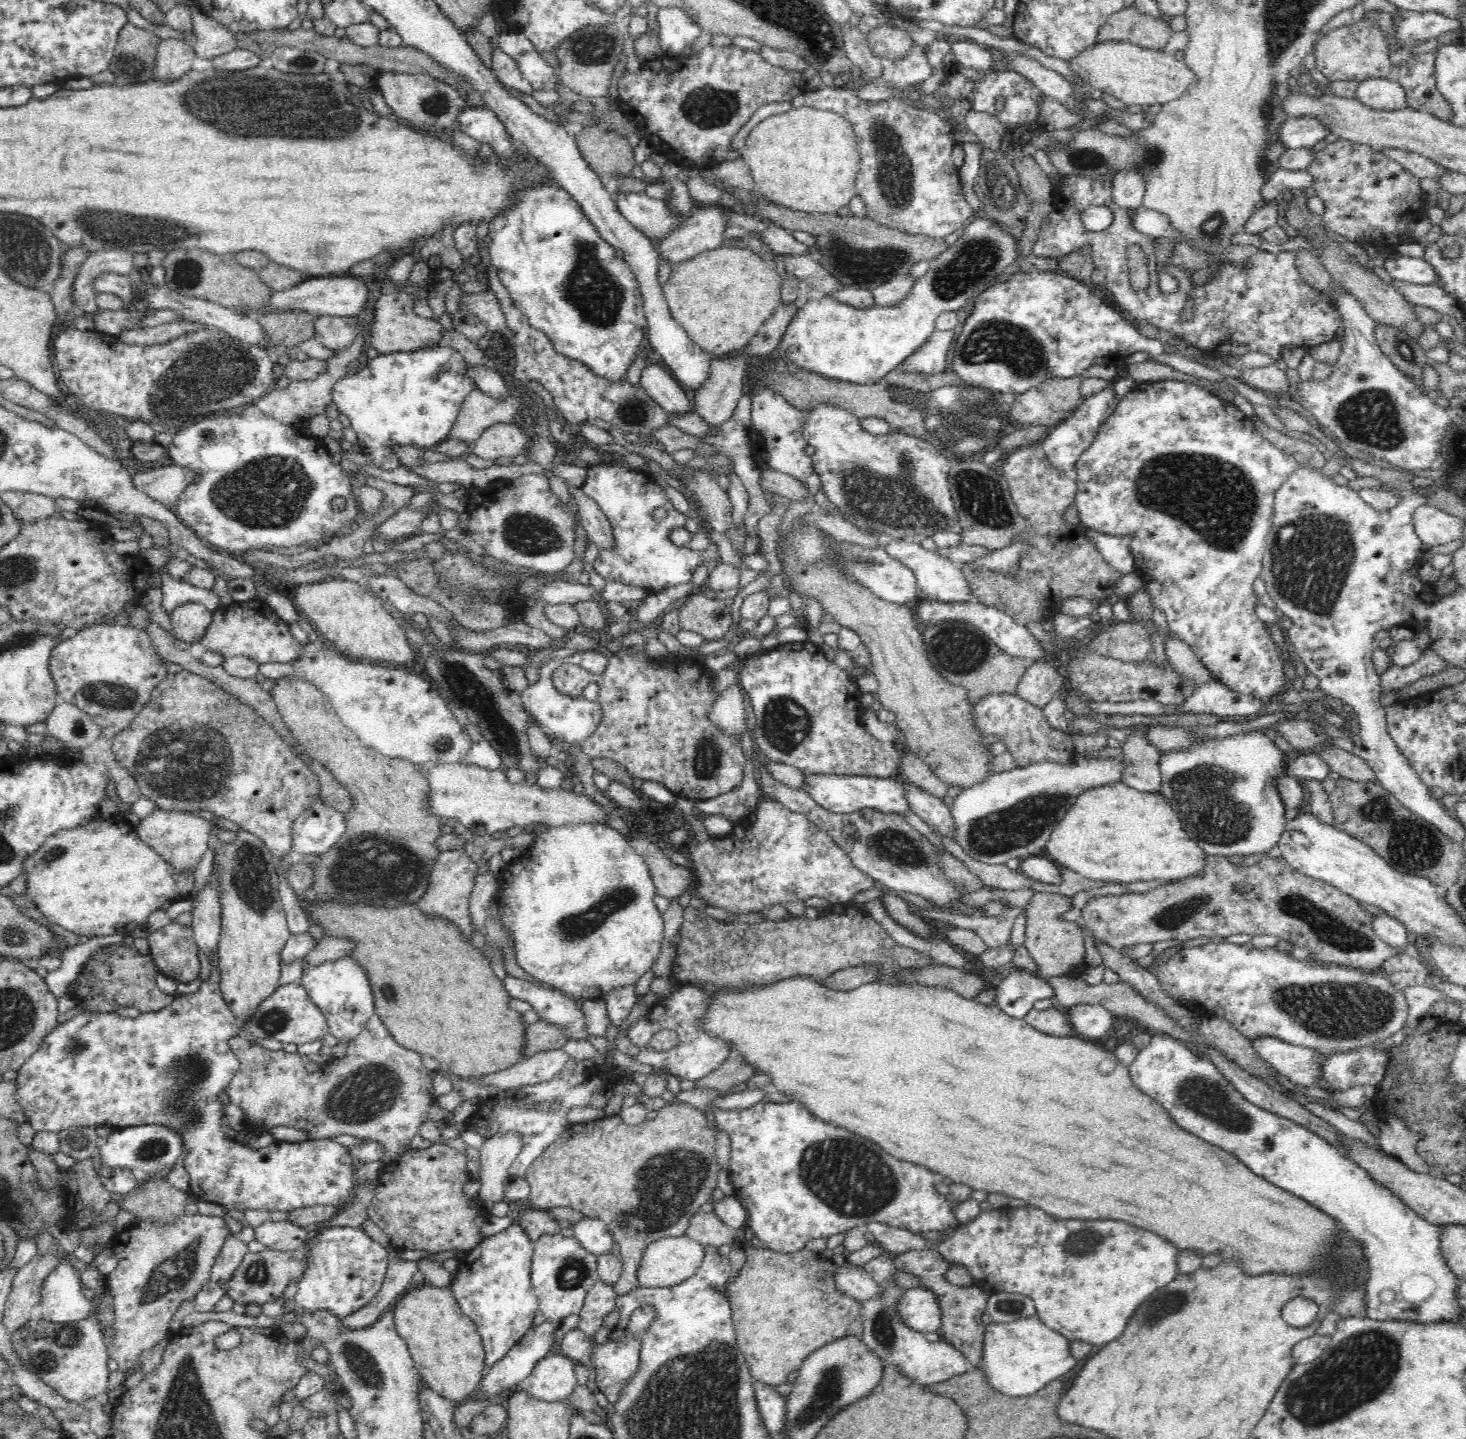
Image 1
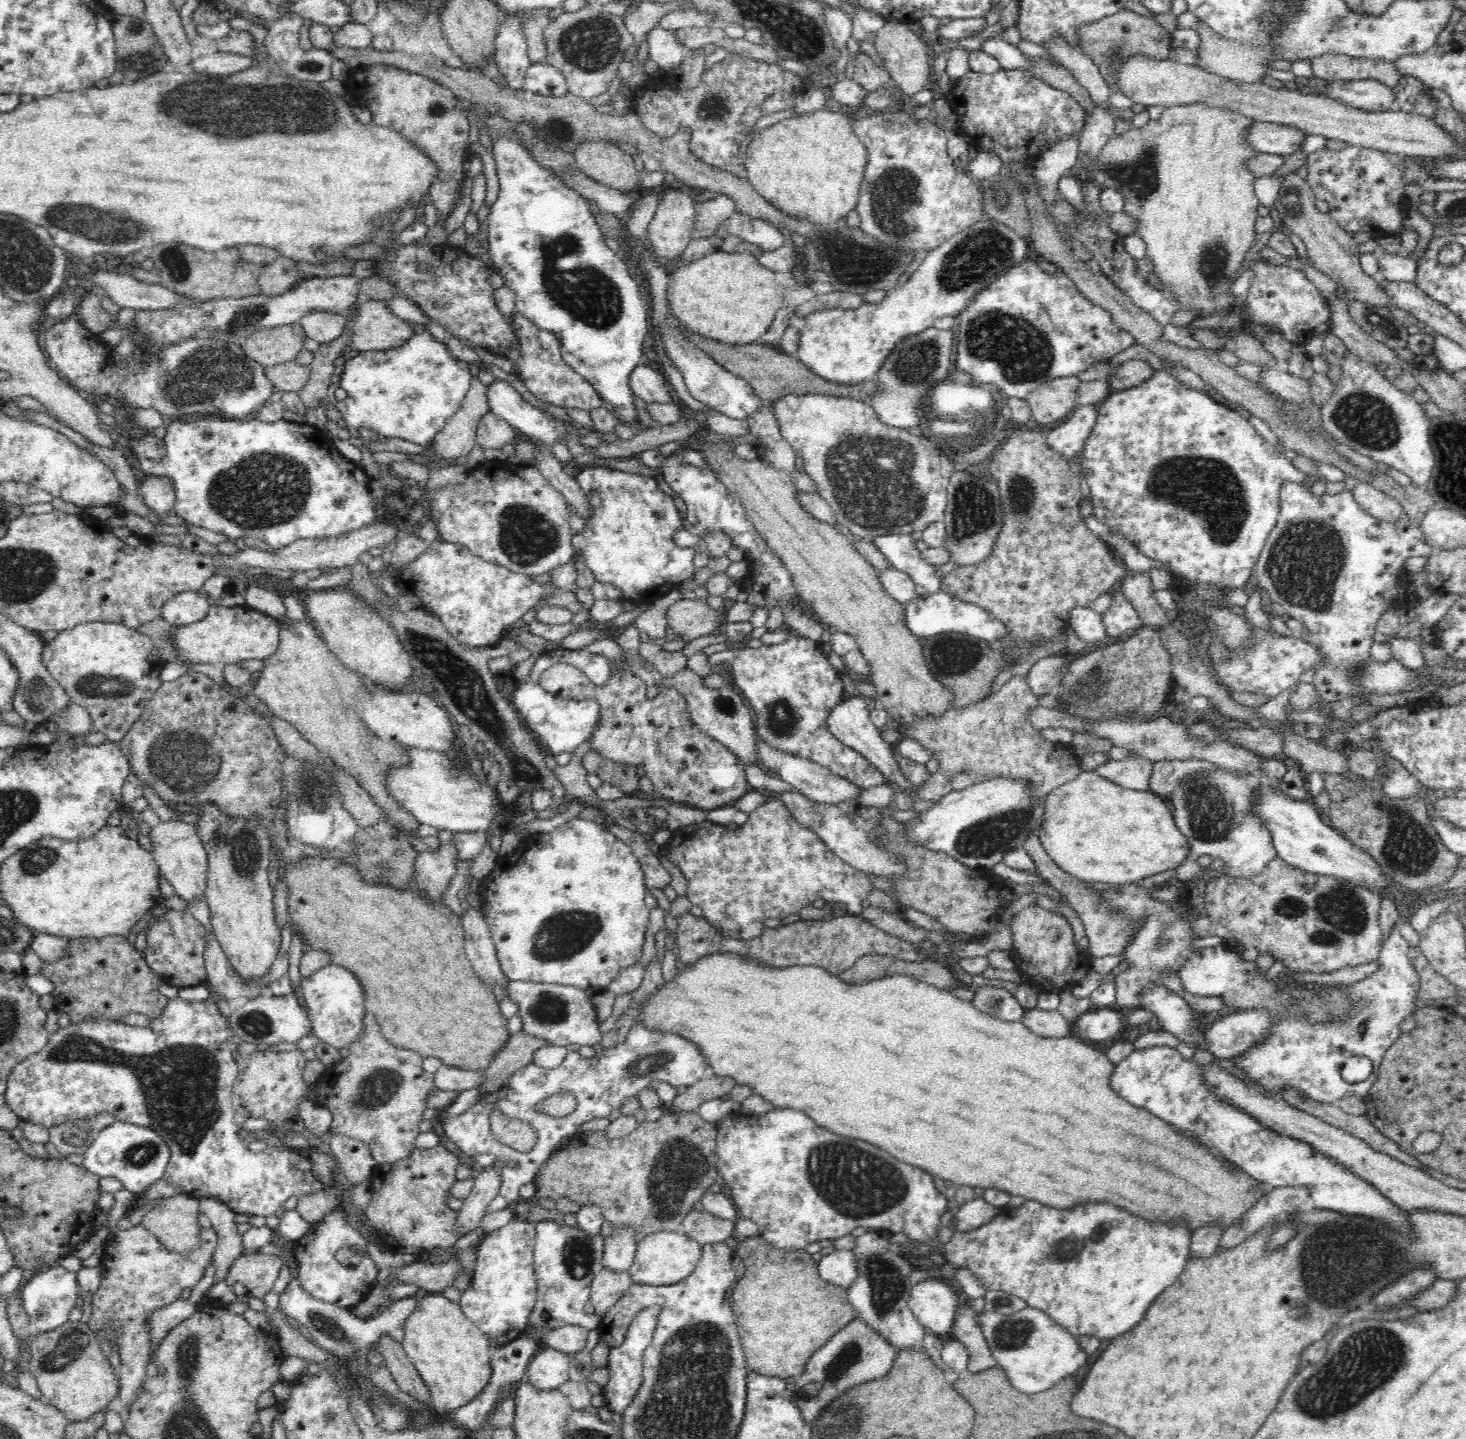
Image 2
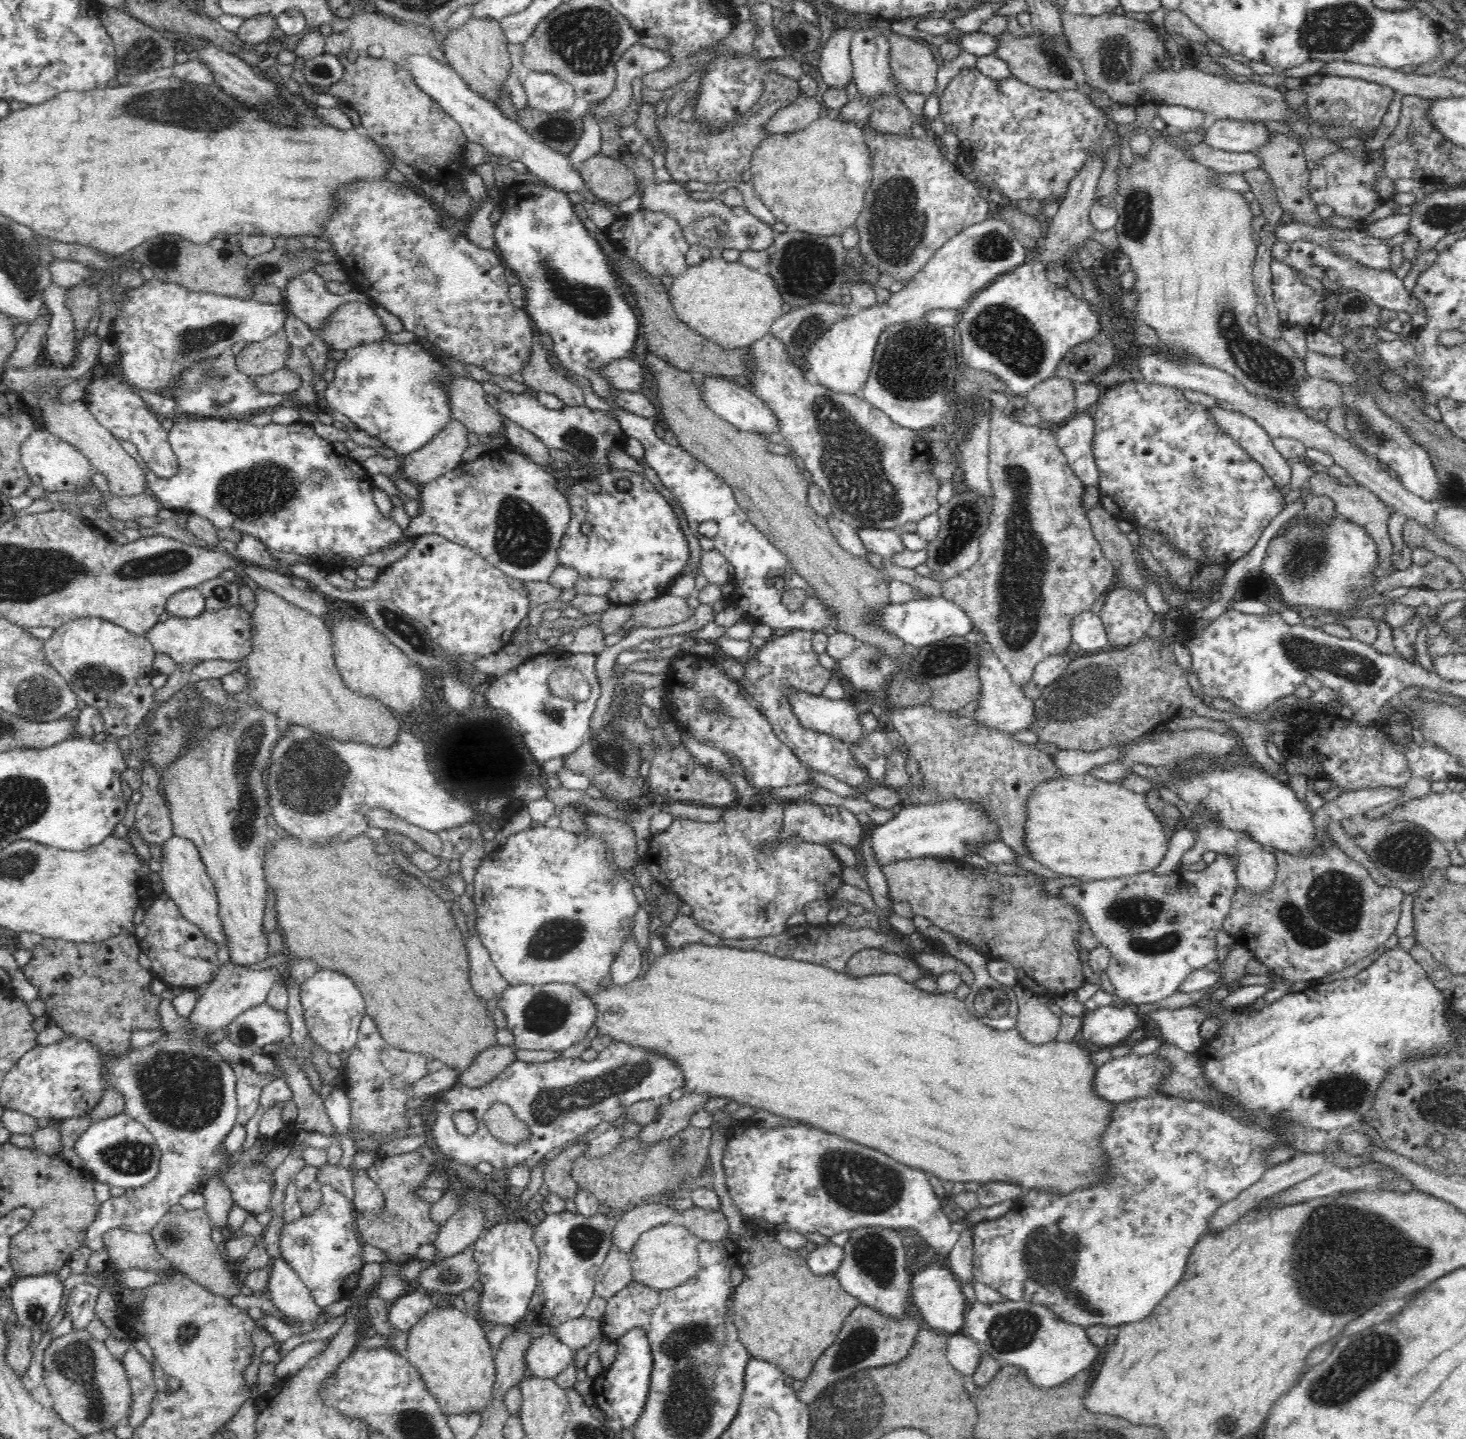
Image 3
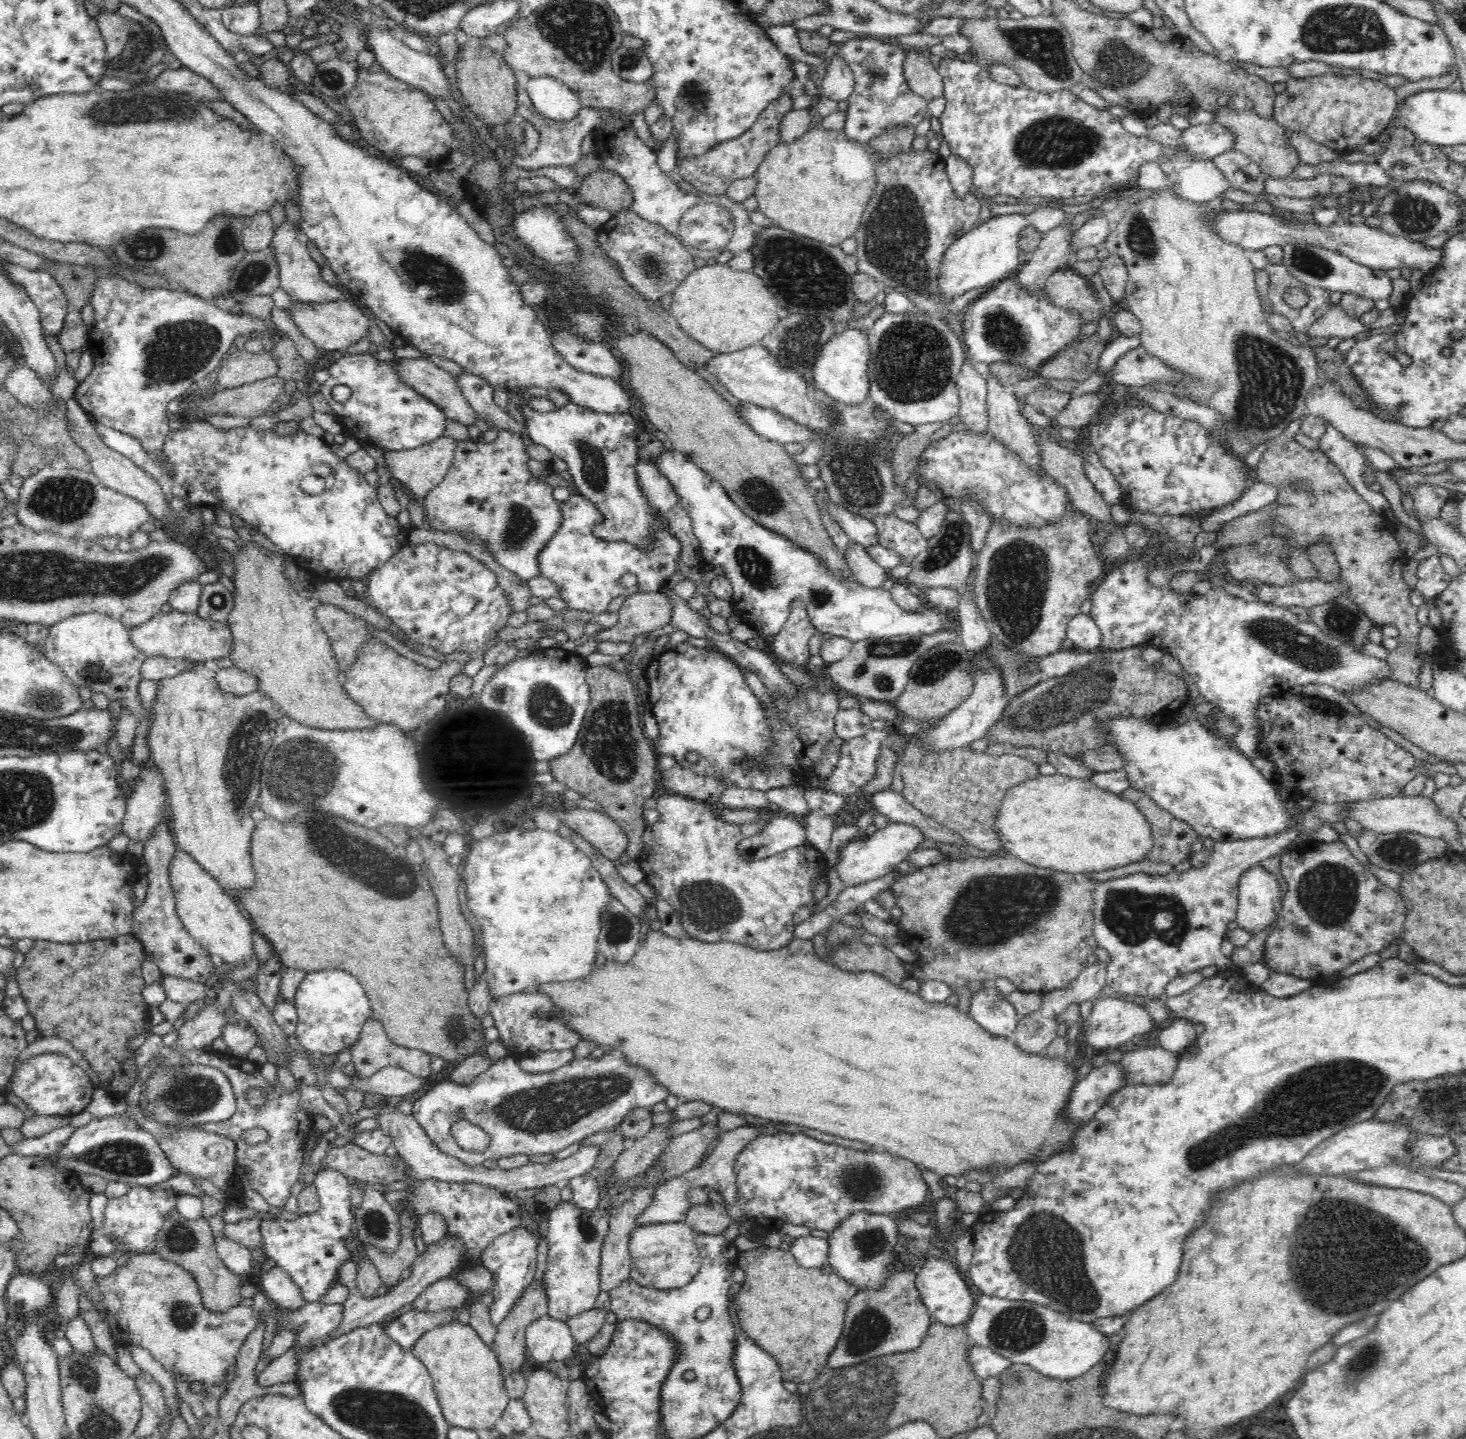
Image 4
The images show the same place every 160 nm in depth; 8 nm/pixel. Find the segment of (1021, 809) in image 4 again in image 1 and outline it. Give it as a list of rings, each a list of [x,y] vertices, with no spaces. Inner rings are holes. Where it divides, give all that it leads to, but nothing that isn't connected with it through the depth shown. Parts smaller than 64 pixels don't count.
[[[1124,782],[1092,788],[1078,796],[1066,820],[1054,828],[1044,854],[1090,880],[1131,883],[1182,880],[1206,868],[1208,854],[1187,834],[1159,792],[1140,792]]]

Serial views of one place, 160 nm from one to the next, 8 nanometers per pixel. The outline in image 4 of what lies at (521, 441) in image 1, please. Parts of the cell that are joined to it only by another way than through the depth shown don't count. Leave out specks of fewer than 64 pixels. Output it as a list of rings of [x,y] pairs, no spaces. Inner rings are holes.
[[[422,357],[402,359],[400,364],[398,364],[398,373],[400,373],[402,379],[404,379],[406,383],[410,383],[418,393],[430,399],[432,403],[437,404],[442,409],[447,420],[454,420],[454,422],[458,422],[458,424],[462,424],[462,426],[472,426],[472,424],[480,418],[478,411],[470,405],[468,397],[464,395],[464,391],[462,391],[462,387],[460,387],[460,381],[458,381],[458,376],[453,376],[450,372],[438,368],[438,366],[435,366],[432,362],[428,362],[428,360]]]

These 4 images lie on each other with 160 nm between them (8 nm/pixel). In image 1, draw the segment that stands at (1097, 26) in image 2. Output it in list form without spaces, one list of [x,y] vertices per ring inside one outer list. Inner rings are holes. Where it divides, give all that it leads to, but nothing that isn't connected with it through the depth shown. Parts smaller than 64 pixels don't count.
[[[1134,6],[1113,12],[1100,28],[1096,42],[1123,40],[1160,51],[1172,34],[1172,28],[1166,21],[1142,14]]]

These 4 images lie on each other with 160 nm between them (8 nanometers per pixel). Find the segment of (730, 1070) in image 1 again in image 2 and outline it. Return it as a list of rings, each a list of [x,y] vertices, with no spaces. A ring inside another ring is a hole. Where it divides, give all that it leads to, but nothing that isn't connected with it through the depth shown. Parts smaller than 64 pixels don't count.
[[[711,1075],[687,1087],[668,1108],[674,1112],[697,1112],[707,1101],[728,1096],[735,1085],[736,1079],[732,1076]]]

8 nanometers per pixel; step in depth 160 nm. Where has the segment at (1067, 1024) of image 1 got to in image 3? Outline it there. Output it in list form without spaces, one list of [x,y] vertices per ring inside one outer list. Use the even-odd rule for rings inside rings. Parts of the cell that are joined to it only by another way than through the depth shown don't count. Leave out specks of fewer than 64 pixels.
[[[1019,986],[1014,989],[1019,1001],[1017,1028],[1032,1044],[1055,1041],[1061,1030],[1061,1018],[1043,1005],[1032,991]]]

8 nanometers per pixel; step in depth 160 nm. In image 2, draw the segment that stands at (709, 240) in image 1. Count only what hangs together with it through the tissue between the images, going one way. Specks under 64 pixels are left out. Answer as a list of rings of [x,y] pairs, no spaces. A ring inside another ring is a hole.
[[[719,194],[708,202],[696,203],[695,212],[696,220],[693,224],[691,239],[710,238],[714,242],[719,234],[719,227],[736,214],[734,200],[725,194]]]

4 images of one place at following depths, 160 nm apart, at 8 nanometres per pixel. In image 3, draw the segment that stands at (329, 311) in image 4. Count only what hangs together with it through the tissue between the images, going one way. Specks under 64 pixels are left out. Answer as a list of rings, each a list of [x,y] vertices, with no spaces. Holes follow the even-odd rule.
[[[342,303],[332,314],[332,320],[320,332],[320,338],[332,351],[348,351],[368,343],[389,340],[390,332],[384,329],[382,318],[376,314],[373,303]]]

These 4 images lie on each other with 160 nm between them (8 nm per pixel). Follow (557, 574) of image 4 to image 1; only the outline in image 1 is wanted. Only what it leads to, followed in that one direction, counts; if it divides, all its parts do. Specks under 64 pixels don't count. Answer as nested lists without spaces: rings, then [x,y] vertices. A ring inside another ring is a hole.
[[[589,465],[586,469],[587,476],[582,489],[596,501],[600,510],[608,517],[616,539],[617,548],[614,551],[600,551],[592,565],[604,580],[646,588],[651,594],[667,587],[691,582],[694,570],[700,564],[714,558],[719,559],[711,541],[710,548],[705,553],[688,547],[679,548],[674,544],[670,539],[670,532],[674,528],[691,526],[691,523],[682,512],[674,508],[666,493],[649,474],[628,469],[626,465]],[[662,506],[666,508],[666,518],[656,520],[654,512]]]

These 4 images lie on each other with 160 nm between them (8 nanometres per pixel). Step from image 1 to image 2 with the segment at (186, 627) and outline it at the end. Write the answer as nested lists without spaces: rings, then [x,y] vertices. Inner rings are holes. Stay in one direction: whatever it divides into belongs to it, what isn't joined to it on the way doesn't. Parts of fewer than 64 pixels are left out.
[[[200,591],[184,592],[163,604],[161,617],[172,626],[172,630],[202,623],[209,616],[209,603],[207,596]]]

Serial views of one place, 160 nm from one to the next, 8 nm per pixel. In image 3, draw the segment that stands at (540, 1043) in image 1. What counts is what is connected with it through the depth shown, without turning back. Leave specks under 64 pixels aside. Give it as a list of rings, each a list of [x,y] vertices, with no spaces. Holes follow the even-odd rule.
[[[496,1044],[483,1051],[475,1062],[461,1072],[460,1083],[470,1088],[482,1088],[498,1079],[508,1068],[518,1061],[518,1046]]]

